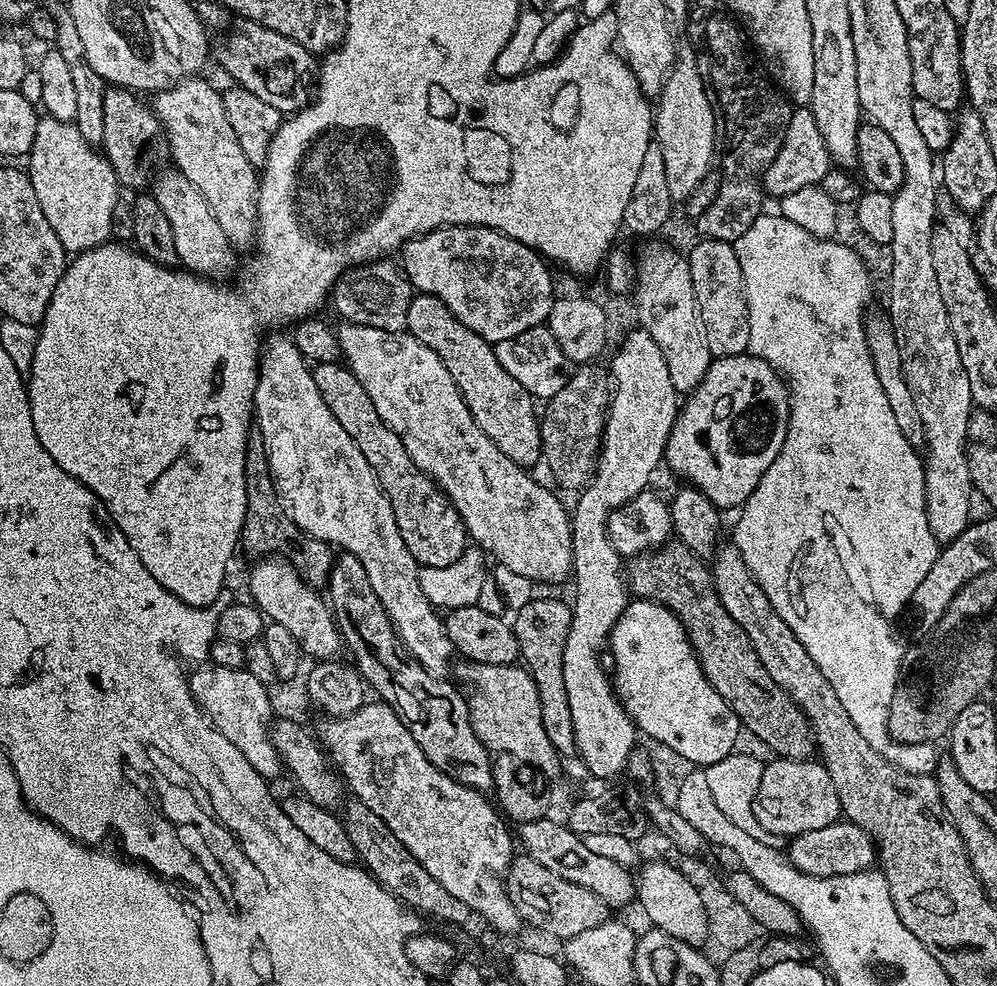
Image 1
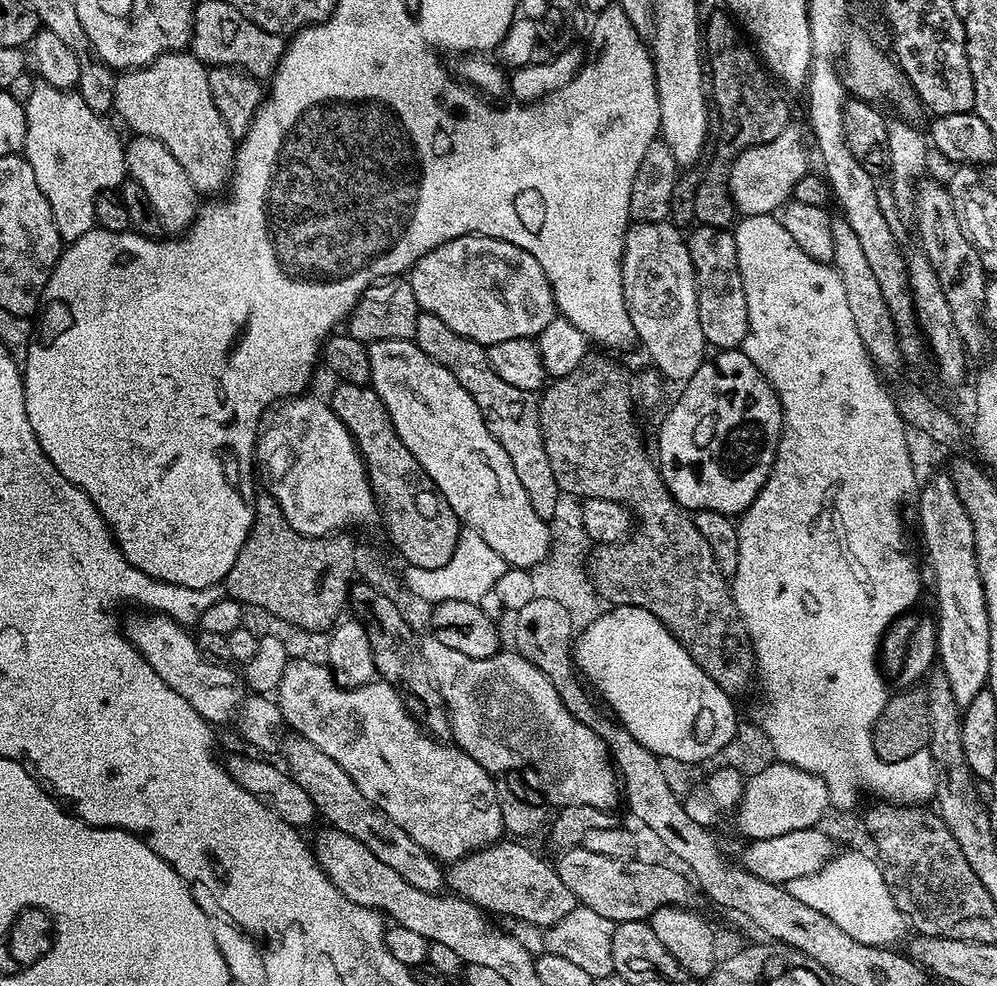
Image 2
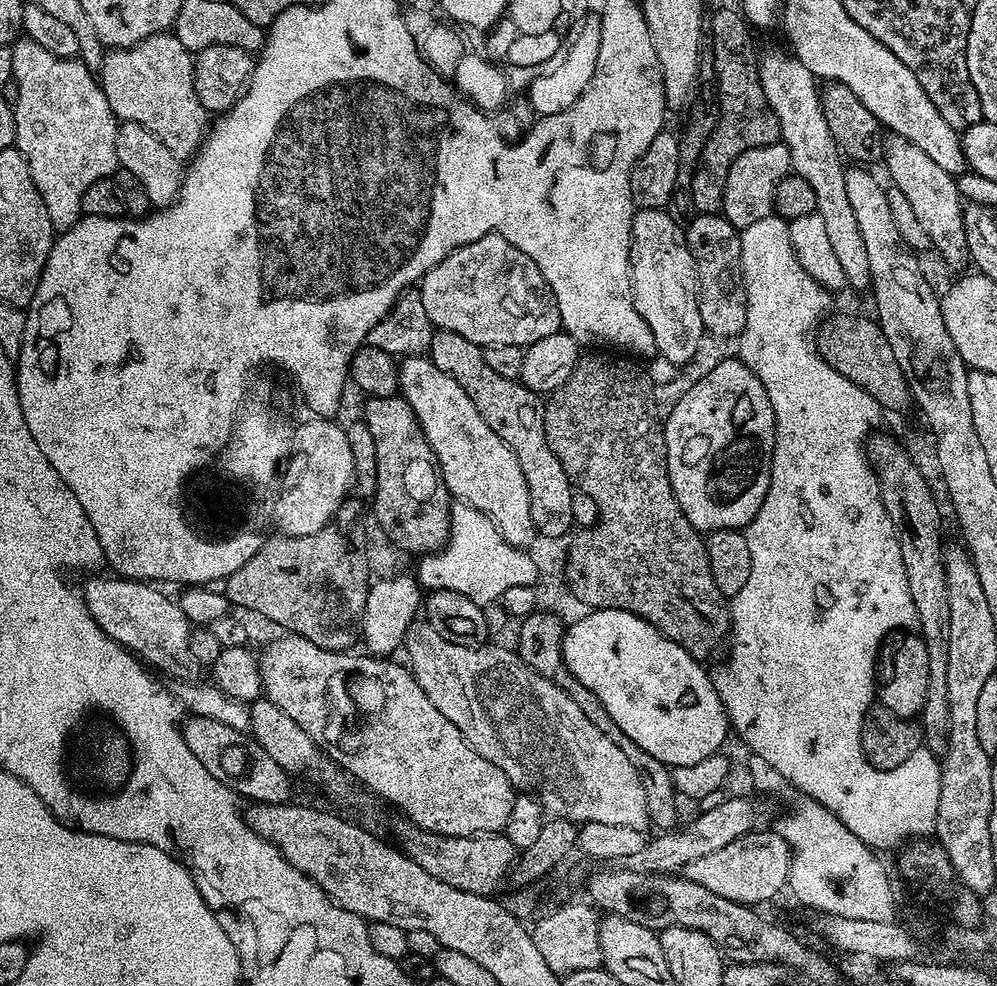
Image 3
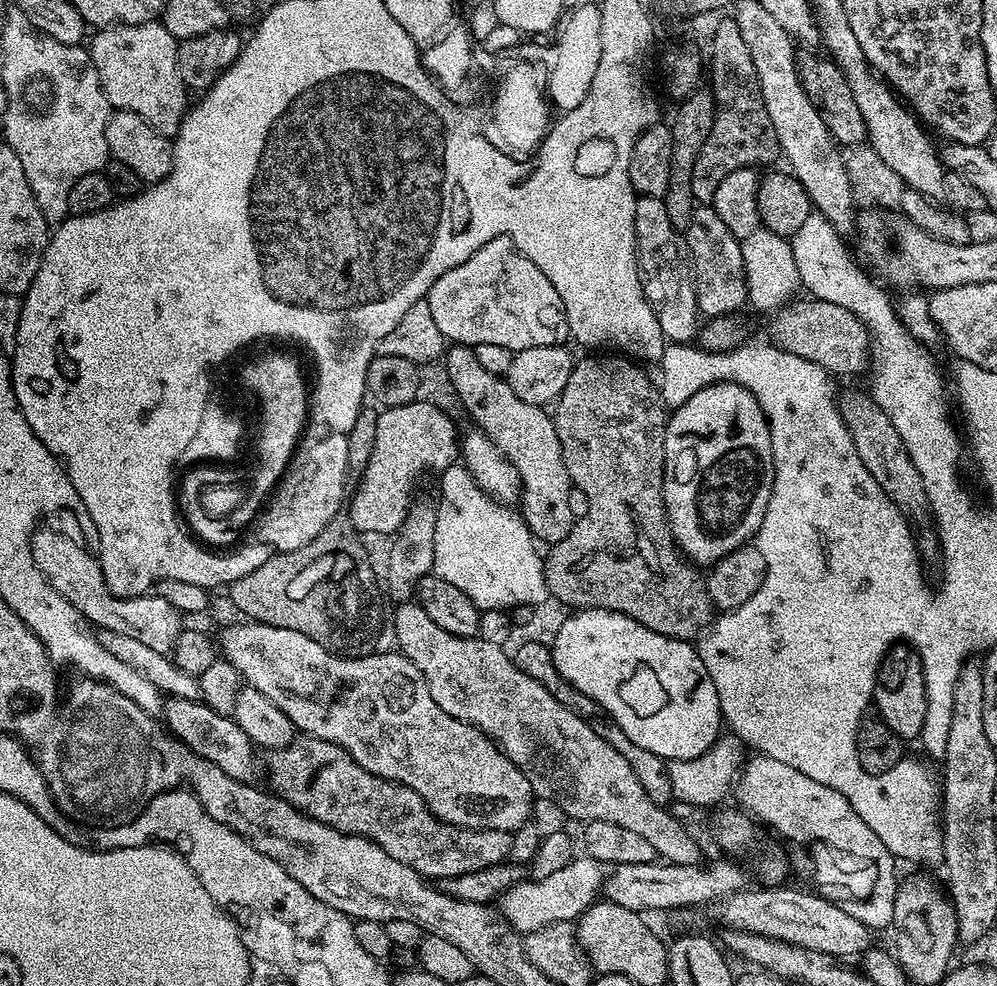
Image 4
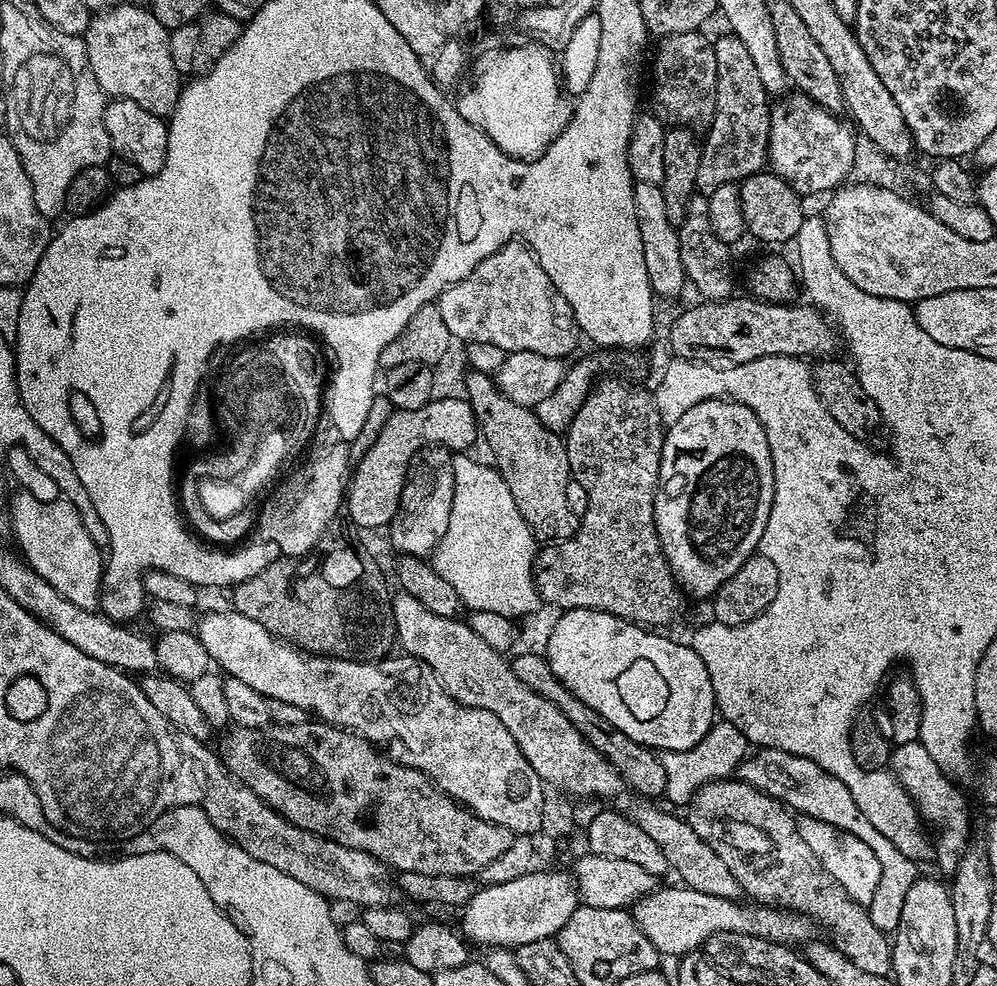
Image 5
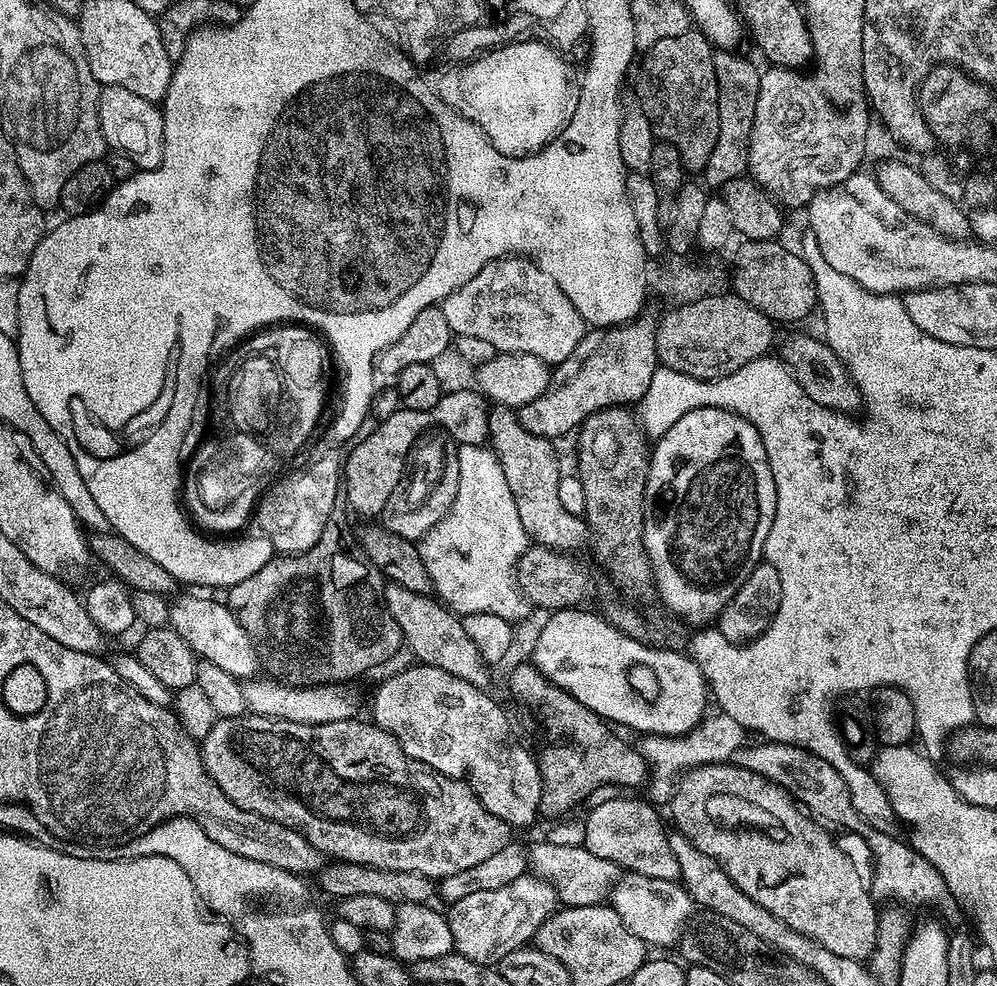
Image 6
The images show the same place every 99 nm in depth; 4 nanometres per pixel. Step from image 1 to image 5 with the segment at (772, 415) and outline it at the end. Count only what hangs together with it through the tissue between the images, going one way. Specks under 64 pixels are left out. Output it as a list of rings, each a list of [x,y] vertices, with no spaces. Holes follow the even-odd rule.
[[[707,400],[706,402],[698,402],[698,406],[690,406],[690,410],[686,410],[686,414],[682,414],[682,418],[678,418],[678,422],[667,425],[662,446],[662,458],[660,459],[660,487],[654,502],[654,522],[664,556],[668,559],[673,574],[676,575],[676,583],[689,597],[705,596],[705,598],[711,598],[715,596],[716,591],[754,555],[760,547],[762,530],[766,530],[766,518],[770,518],[770,506],[773,498],[774,470],[770,458],[770,446],[766,442],[766,430],[762,430],[762,422],[758,422],[754,410],[738,403],[737,400]]]

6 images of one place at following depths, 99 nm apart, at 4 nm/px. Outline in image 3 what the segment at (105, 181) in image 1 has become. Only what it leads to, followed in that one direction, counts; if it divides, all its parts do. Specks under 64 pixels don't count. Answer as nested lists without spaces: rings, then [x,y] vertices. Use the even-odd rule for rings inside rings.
[[[27,38],[17,39],[11,45],[11,50],[14,58],[12,79],[18,82],[18,102],[14,106],[14,147],[26,158],[30,166],[30,178],[34,178],[38,194],[42,194],[42,202],[46,202],[46,214],[50,214],[53,229],[61,233],[81,220],[82,194],[86,194],[94,182],[107,180],[115,173],[118,167],[118,121],[114,110],[110,110],[110,102],[106,102],[106,94],[100,88],[99,79],[93,69],[84,65],[83,60],[50,54],[50,50],[42,50],[38,42]]]

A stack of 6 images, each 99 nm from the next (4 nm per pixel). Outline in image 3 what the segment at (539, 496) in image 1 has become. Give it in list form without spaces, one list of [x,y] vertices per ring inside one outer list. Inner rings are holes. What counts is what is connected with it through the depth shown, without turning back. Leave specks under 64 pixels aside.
[[[427,355],[403,357],[398,365],[399,395],[404,397],[410,410],[414,410],[426,442],[430,442],[432,453],[436,455],[436,464],[440,468],[440,479],[447,486],[449,497],[486,514],[495,522],[507,544],[527,549],[538,533],[530,518],[530,494],[526,478],[510,446],[506,446],[506,442],[502,442],[502,438],[498,438],[498,434],[494,434],[494,430],[486,426],[486,418],[482,418],[478,406],[474,406],[470,394],[466,394],[466,390],[462,390],[462,386],[458,386],[458,382],[450,378],[446,370],[438,370],[438,366],[434,366],[434,362]]]

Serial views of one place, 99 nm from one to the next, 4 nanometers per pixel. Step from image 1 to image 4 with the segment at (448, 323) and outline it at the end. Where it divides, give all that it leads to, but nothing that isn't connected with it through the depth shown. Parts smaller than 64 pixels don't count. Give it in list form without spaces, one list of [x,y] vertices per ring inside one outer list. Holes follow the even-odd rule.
[[[452,344],[443,357],[443,364],[461,406],[476,423],[473,425],[484,432],[486,438],[490,438],[490,442],[494,442],[494,446],[498,446],[501,454],[514,466],[520,479],[518,504],[524,507],[522,519],[533,537],[544,546],[562,542],[562,538],[570,534],[574,523],[568,504],[574,485],[562,458],[555,419],[549,413],[547,416],[541,405],[522,402],[522,398],[510,390],[505,377],[489,374],[478,363],[476,353],[469,345]]]

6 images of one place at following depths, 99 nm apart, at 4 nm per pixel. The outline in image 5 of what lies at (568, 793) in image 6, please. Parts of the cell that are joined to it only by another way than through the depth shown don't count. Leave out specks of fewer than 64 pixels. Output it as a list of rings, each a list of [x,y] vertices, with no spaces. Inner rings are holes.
[[[538,653],[518,654],[511,657],[510,663],[515,676],[518,677],[518,682],[526,682],[526,686],[530,686],[530,690],[542,694],[542,698],[546,698],[554,706],[558,706],[558,710],[562,710],[562,714],[566,714],[566,718],[570,718],[570,722],[576,725],[577,730],[587,738],[590,746],[599,750],[610,762],[610,766],[614,766],[614,770],[624,779],[625,785],[635,795],[648,802],[659,801],[664,796],[666,772],[660,756],[653,749],[647,748],[645,744],[634,742],[634,738],[626,738],[626,734],[622,734],[622,730],[618,730],[610,722],[606,722],[606,718],[602,718],[602,714],[598,714],[598,710],[590,710],[590,706],[586,706],[586,702],[582,702],[582,698],[578,698],[570,690],[566,690],[566,686],[557,678],[554,670],[550,670],[547,659],[543,655]]]

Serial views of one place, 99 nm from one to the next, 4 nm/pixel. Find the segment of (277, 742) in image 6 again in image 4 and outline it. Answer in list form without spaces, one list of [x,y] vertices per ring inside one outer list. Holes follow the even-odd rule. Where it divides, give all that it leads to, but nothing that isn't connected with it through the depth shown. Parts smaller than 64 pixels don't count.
[[[300,734],[285,748],[269,751],[267,756],[268,780],[272,783],[270,788],[275,795],[290,802],[290,806],[297,808],[302,814],[334,830],[374,841],[378,846],[382,846],[382,850],[386,850],[386,854],[390,854],[390,858],[398,858],[398,862],[410,866],[419,876],[439,882],[451,876],[470,874],[474,870],[505,863],[511,857],[513,833],[485,828],[459,828],[447,824],[429,810],[424,799],[413,788],[388,780],[384,776],[376,776],[356,761],[351,752],[334,742]]]

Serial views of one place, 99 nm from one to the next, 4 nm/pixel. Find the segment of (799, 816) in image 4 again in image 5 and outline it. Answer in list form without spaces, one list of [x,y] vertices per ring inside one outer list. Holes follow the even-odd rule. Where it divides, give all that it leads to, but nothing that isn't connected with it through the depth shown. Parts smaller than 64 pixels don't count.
[[[761,748],[753,751],[737,765],[734,776],[743,784],[754,786],[759,792],[773,796],[776,800],[779,796],[784,796],[788,804],[796,804],[796,808],[804,808],[804,816],[808,812],[816,812],[816,816],[824,816],[824,820],[828,820],[833,828],[839,831],[851,830],[856,832],[857,836],[863,836],[864,840],[876,849],[876,855],[882,861],[884,869],[883,883],[879,883],[874,900],[866,906],[868,917],[870,922],[874,922],[885,934],[895,933],[900,924],[906,890],[910,890],[910,886],[918,879],[917,861],[906,858],[906,854],[902,854],[902,850],[898,850],[898,846],[894,846],[894,842],[890,842],[886,834],[878,834],[878,830],[870,826],[866,814],[858,810],[858,802],[854,802],[850,790],[846,790],[846,786],[842,786],[842,782],[838,782],[834,774],[822,770],[820,766],[798,754],[786,754],[782,750],[773,748]]]

